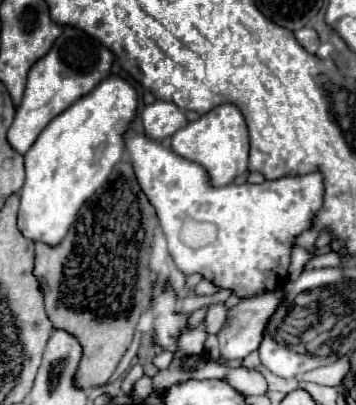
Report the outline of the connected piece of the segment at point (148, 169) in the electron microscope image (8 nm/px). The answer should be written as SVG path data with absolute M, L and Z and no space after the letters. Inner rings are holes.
M128 131L126 149L130 151L136 179L156 209L168 241L168 251L186 277L198 273L216 283L218 289L230 289L232 295L240 299L276 291L284 285L288 279L290 255L296 247L294 239L312 227L314 217L324 203L324 179L320 171L286 175L258 185L230 183L214 187L202 165L176 155L144 135ZM192 221L212 223L216 227L216 237L208 241L206 233L182 243L182 227Z

